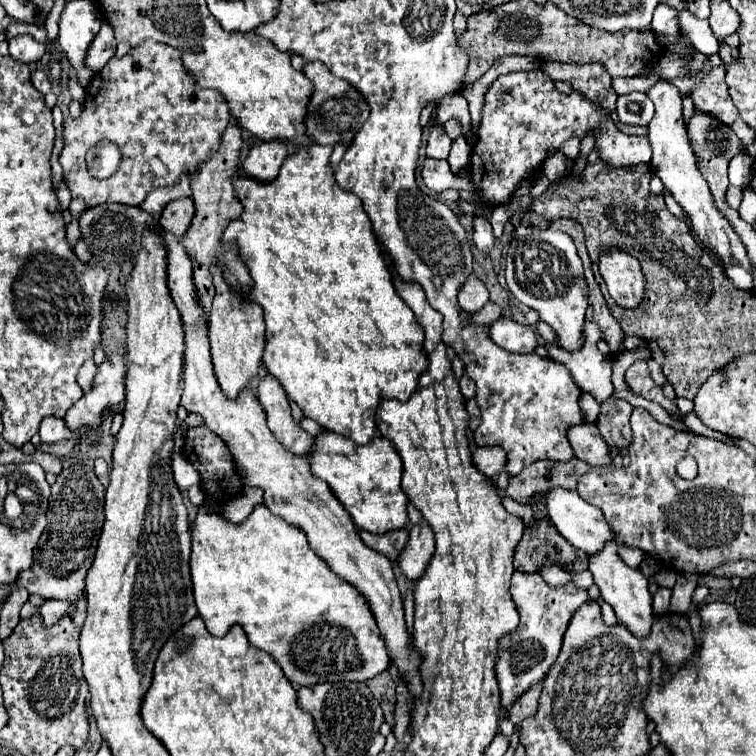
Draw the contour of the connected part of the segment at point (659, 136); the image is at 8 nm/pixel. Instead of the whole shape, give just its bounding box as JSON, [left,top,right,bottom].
[647,80,753,292]

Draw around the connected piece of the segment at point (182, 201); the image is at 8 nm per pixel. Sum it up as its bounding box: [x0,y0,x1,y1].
[159,198,193,238]

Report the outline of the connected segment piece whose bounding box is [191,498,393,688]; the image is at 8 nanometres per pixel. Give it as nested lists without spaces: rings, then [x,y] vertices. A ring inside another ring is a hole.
[[[205,498],[199,506],[195,528],[191,532],[191,576],[195,604],[213,636],[225,636],[233,624],[243,626],[251,646],[275,656],[287,680],[295,688],[339,680],[367,682],[393,664],[367,600],[355,586],[331,572],[327,562],[311,550],[301,528],[277,518],[265,504],[257,506],[243,524],[235,526],[221,514],[207,514],[207,508],[217,506],[219,504],[215,500]]]

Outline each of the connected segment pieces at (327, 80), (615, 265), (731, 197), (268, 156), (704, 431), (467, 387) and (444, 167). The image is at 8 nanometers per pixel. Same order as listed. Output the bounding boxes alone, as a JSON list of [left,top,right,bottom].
[[303,60,369,146],[599,250,645,308],[725,186,743,210],[243,142,289,182],[683,414,733,444],[459,374,475,400],[421,158,475,194]]

